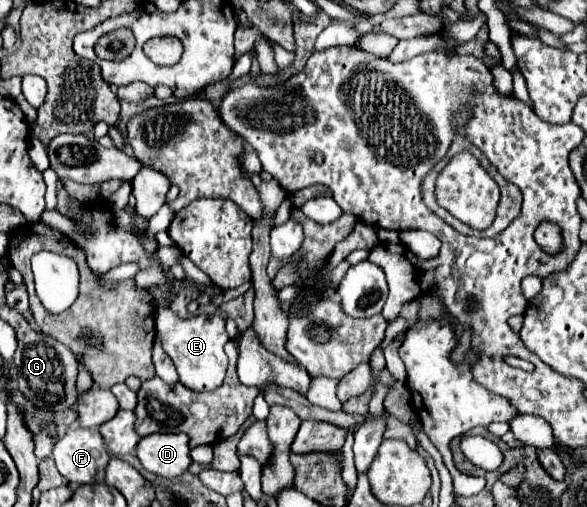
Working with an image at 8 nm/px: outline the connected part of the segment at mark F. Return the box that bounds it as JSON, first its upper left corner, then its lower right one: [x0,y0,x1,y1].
[54,428,110,486]

